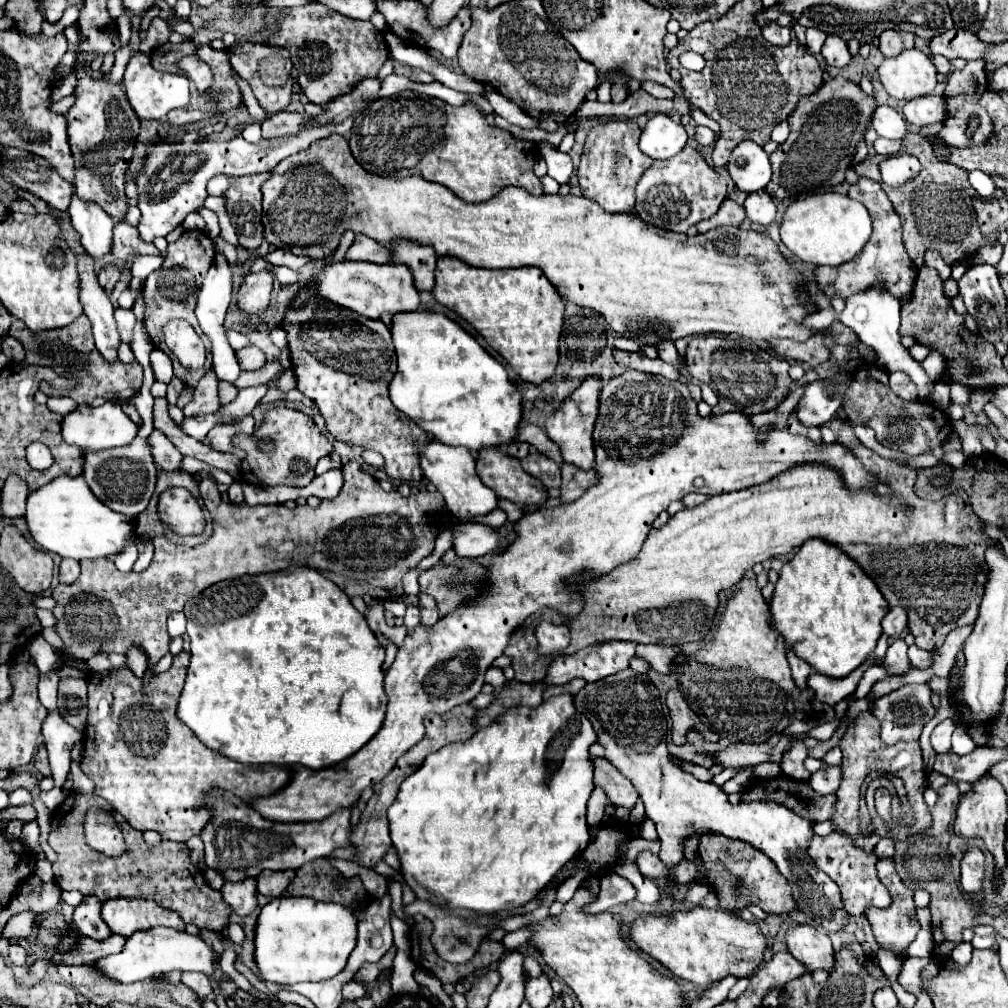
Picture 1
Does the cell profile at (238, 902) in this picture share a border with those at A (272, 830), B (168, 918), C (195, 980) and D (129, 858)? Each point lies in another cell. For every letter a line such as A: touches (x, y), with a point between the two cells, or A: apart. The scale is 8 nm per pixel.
A: touches (240, 880)
B: apart
C: apart
D: touches (226, 902)

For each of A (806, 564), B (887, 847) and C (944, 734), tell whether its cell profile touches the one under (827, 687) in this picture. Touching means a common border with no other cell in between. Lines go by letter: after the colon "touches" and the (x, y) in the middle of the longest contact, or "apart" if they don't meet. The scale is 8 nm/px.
A: touches (840, 677)
B: apart
C: apart

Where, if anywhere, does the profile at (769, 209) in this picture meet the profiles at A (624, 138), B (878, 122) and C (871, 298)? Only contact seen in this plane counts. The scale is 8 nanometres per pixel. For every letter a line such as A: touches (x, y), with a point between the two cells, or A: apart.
A: apart
B: apart
C: apart

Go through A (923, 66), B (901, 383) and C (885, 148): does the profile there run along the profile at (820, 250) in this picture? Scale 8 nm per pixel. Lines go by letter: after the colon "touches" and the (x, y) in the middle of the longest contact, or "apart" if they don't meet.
A: apart
B: apart
C: apart

